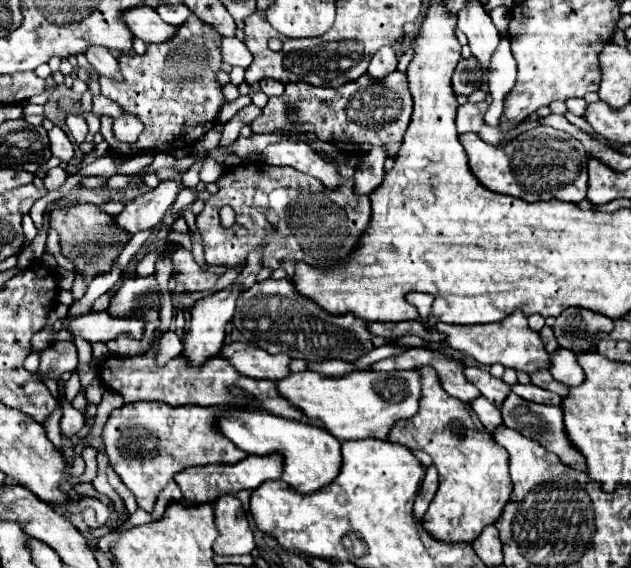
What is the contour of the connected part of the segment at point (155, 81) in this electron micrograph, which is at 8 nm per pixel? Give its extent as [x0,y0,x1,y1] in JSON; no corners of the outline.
[101,16,225,156]

